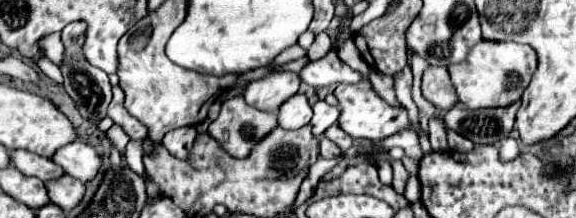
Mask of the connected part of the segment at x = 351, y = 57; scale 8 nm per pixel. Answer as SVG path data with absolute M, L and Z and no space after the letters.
M347 40L341 50L339 50L343 62L347 62L353 70L357 70L361 74L361 80L357 84L339 84L335 88L335 96L339 100L339 108L341 108L341 116L337 120L337 124L351 136L351 138L365 138L365 140L371 140L371 142L381 142L383 138L387 136L393 136L397 132L403 132L403 130L413 130L411 126L411 120L407 116L407 110L403 106L389 106L385 100L381 100L371 82L369 82L369 74L371 74L371 68L369 64L363 60L361 52L357 50L357 46L353 44L353 40Z

